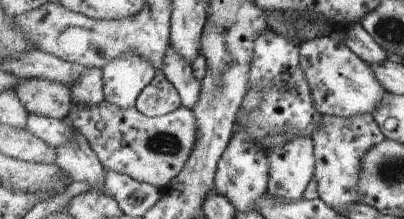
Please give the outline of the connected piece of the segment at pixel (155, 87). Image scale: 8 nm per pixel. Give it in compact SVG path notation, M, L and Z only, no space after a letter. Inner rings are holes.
M160 69L154 81L142 90L135 106L148 117L157 118L176 111L182 105L181 93Z

